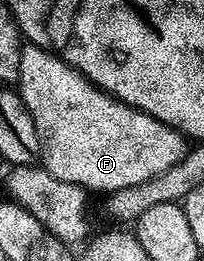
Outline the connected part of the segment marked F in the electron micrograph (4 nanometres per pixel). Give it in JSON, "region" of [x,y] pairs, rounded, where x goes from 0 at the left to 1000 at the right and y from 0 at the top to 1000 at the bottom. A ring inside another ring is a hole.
{"region":[[[152,165],[113,180],[78,349],[167,456],[201,625],[260,674],[294,682],[294,697],[368,705],[426,739],[534,743],[608,728],[608,713],[725,697],[765,682],[765,667],[804,667],[804,651],[863,636],[922,579],[917,525],[887,506],[475,337],[363,249],[314,238],[240,184]]]}

